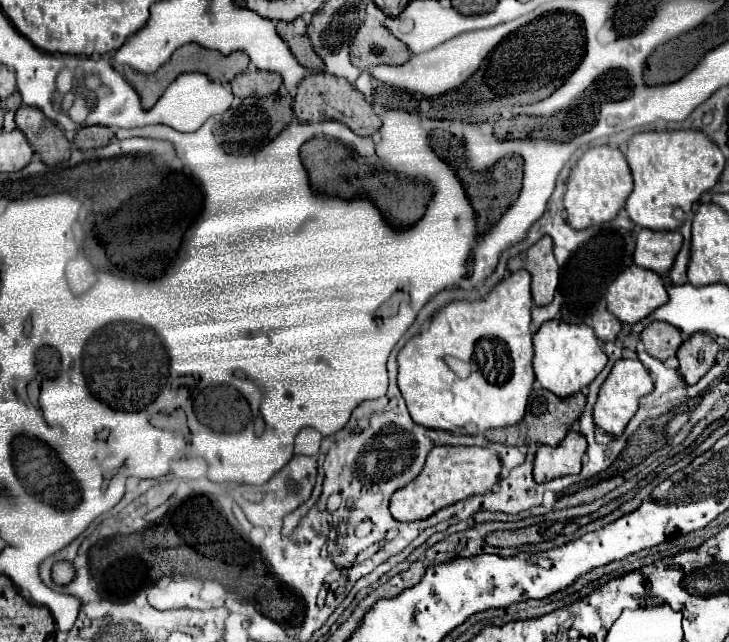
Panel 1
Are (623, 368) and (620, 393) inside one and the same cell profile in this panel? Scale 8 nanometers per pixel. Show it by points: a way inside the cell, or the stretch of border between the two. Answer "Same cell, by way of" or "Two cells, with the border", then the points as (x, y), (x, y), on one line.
Same cell, by way of (624, 381)

